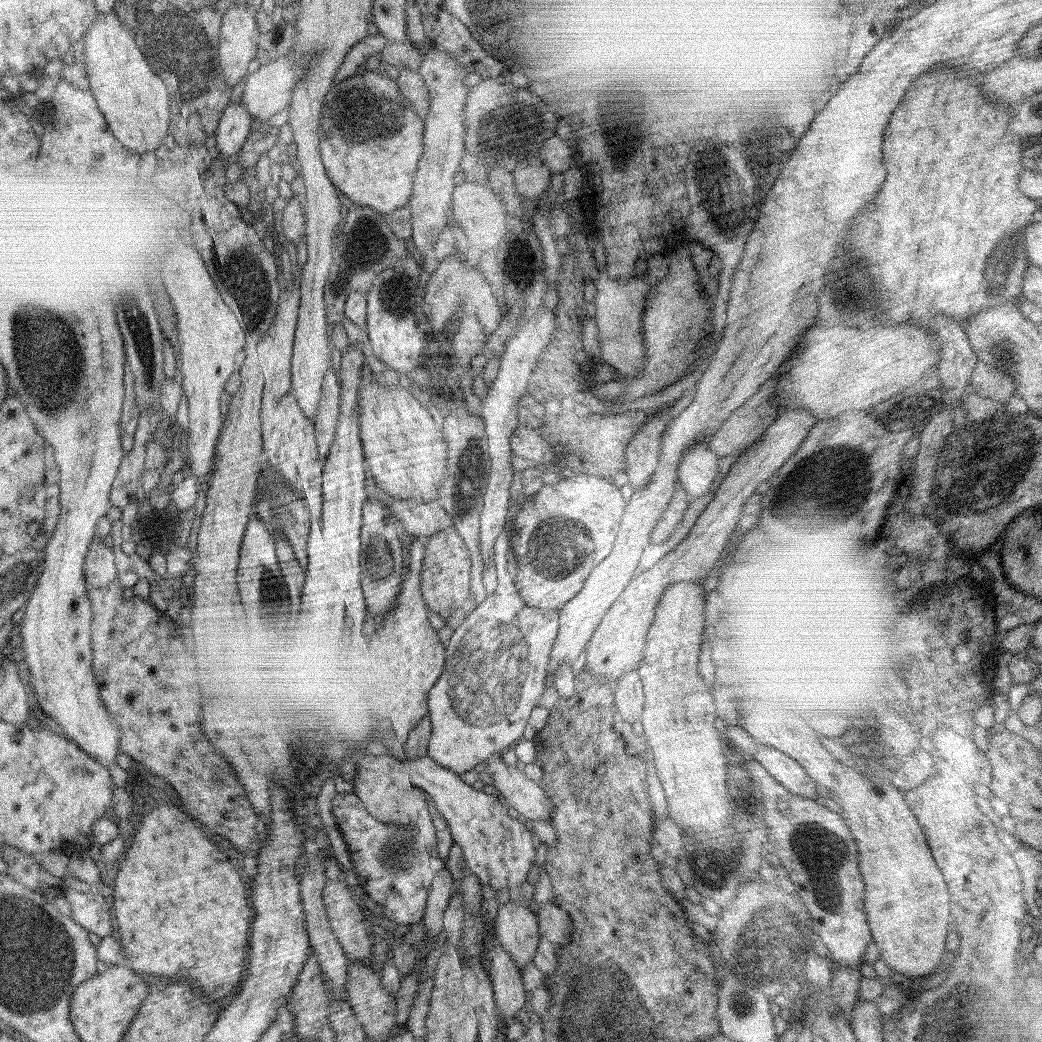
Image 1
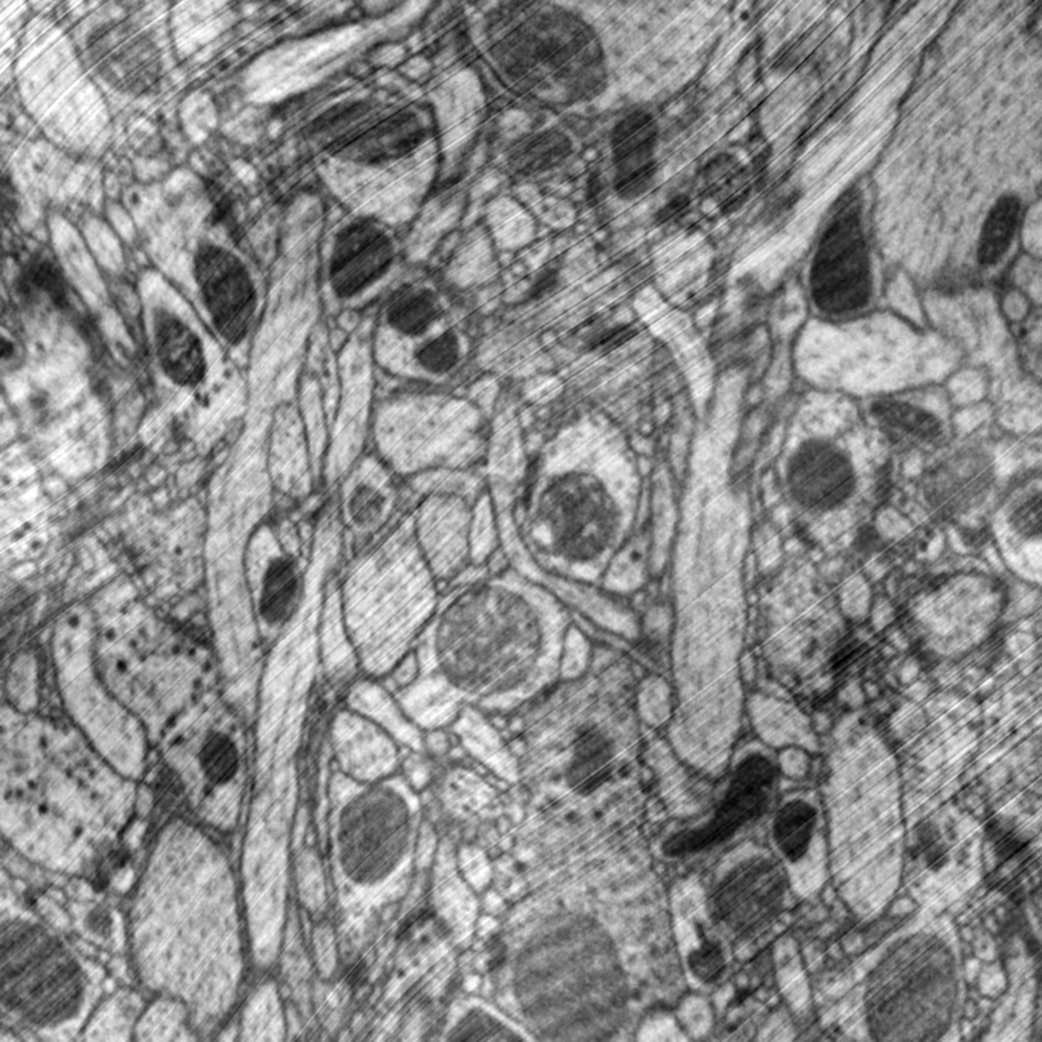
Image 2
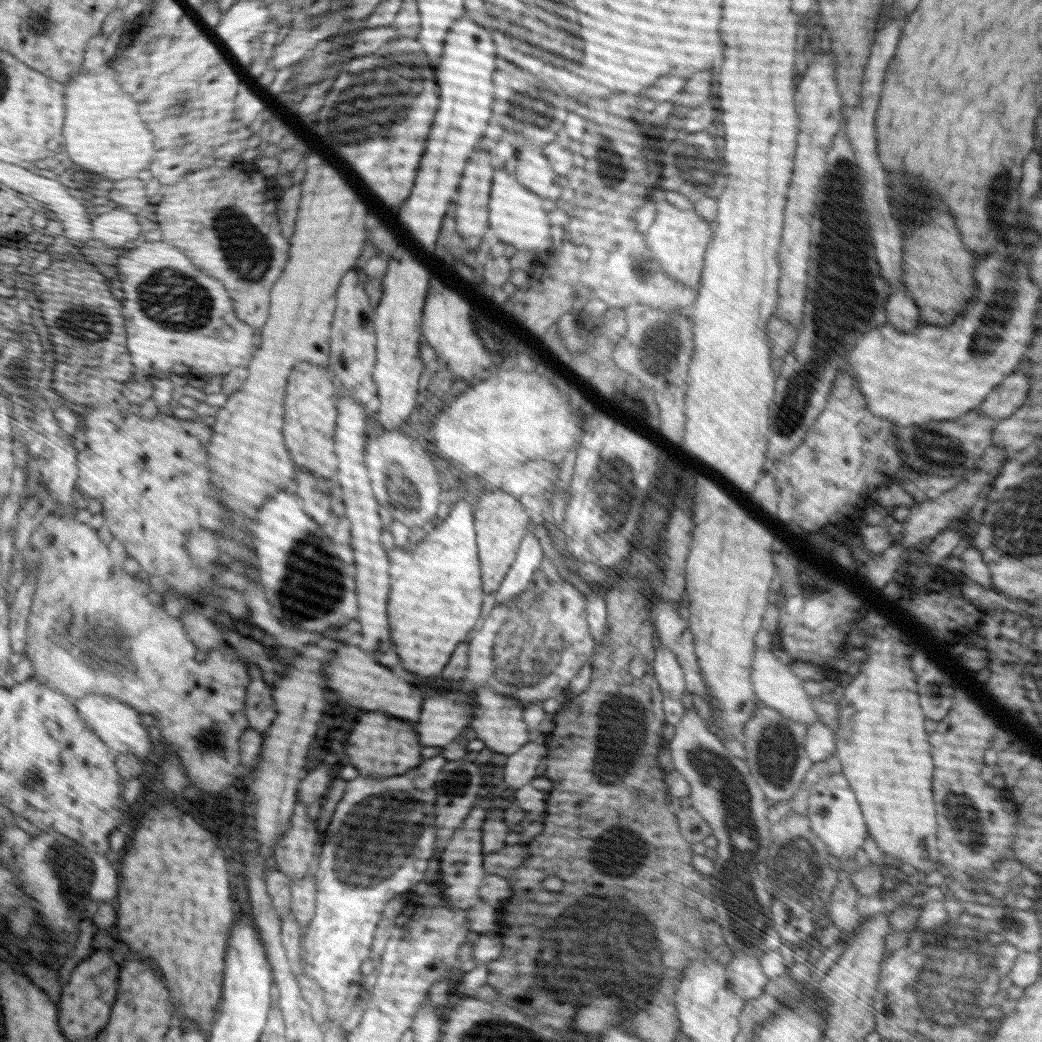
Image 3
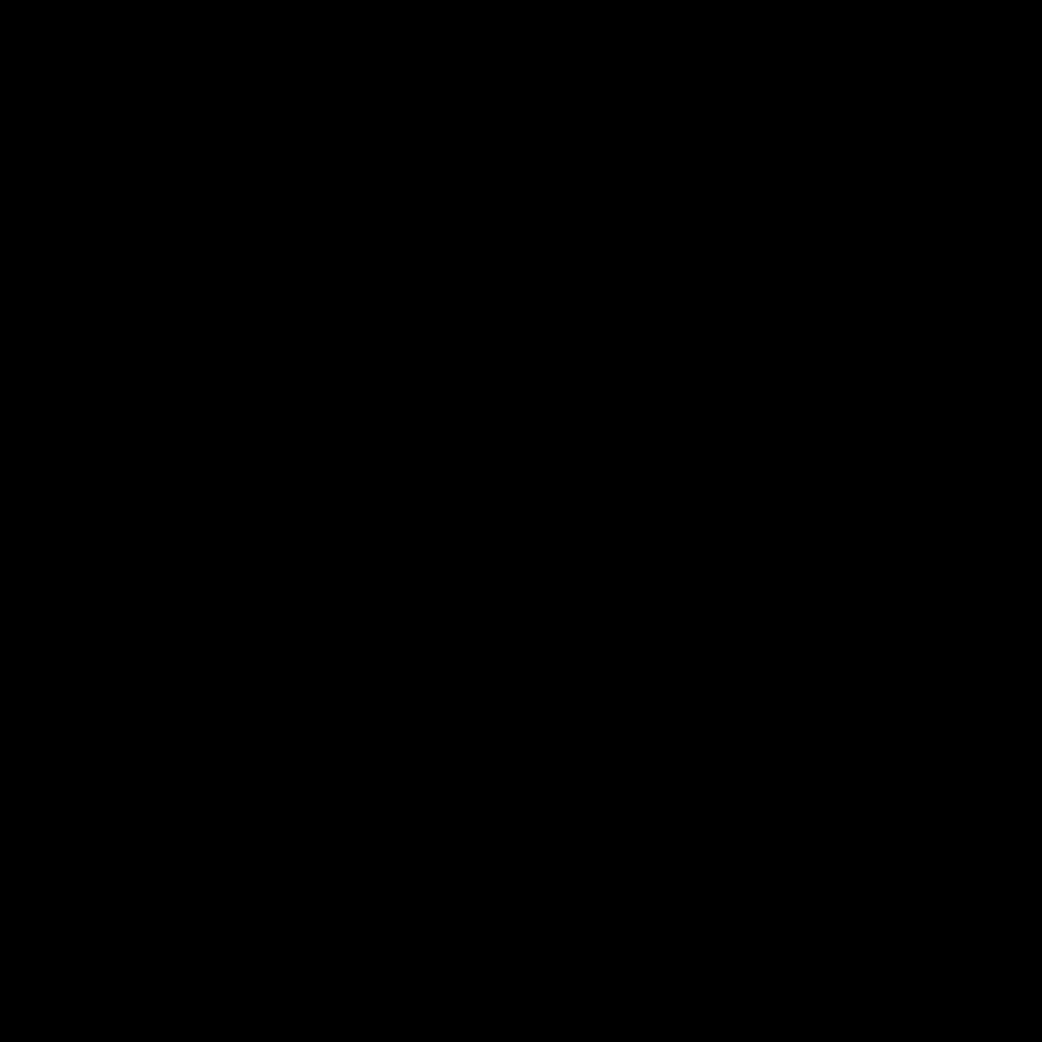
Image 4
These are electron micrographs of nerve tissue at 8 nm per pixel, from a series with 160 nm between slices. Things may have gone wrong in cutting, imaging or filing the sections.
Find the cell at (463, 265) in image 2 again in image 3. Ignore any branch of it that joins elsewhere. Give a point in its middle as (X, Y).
(471, 206)

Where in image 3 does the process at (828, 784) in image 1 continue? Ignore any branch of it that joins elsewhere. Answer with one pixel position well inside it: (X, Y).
(778, 690)

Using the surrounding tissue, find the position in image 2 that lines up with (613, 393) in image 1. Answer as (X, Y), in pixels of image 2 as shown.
(620, 327)

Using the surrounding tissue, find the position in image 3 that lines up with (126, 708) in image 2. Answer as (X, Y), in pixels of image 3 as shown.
(100, 682)

